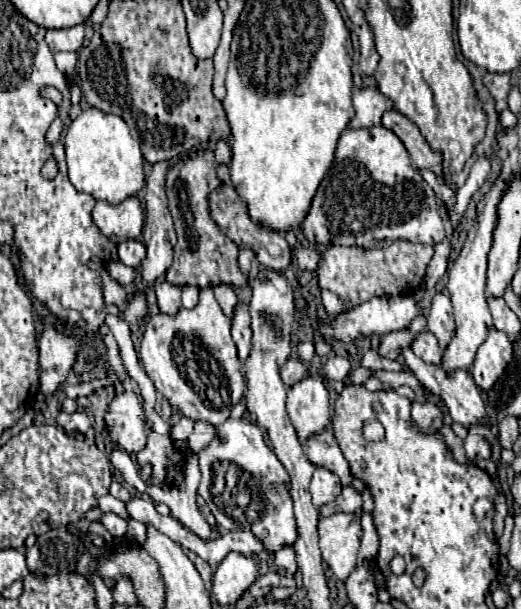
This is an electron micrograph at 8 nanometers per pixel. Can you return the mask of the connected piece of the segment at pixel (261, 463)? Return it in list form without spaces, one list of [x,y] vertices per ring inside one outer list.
[[[228,419],[228,421],[224,421],[224,425],[216,427],[216,439],[202,453],[198,453],[198,459],[200,459],[200,471],[202,471],[202,481],[200,481],[198,493],[206,499],[208,507],[212,509],[212,513],[216,515],[220,525],[224,525],[226,529],[242,527],[232,515],[226,513],[226,503],[218,505],[218,501],[216,501],[216,497],[212,493],[214,465],[222,463],[222,461],[230,461],[230,463],[238,465],[242,471],[258,477],[260,491],[262,491],[262,495],[266,499],[266,505],[264,505],[264,509],[260,513],[260,519],[250,525],[250,531],[264,543],[264,547],[270,553],[276,553],[276,551],[280,551],[284,547],[292,547],[294,545],[294,541],[298,537],[298,531],[296,531],[296,519],[294,519],[294,509],[292,509],[292,497],[288,493],[290,475],[284,469],[284,465],[278,461],[274,451],[266,445],[264,433],[262,433],[262,429],[258,425],[254,425],[250,421],[244,421],[244,419]]]

